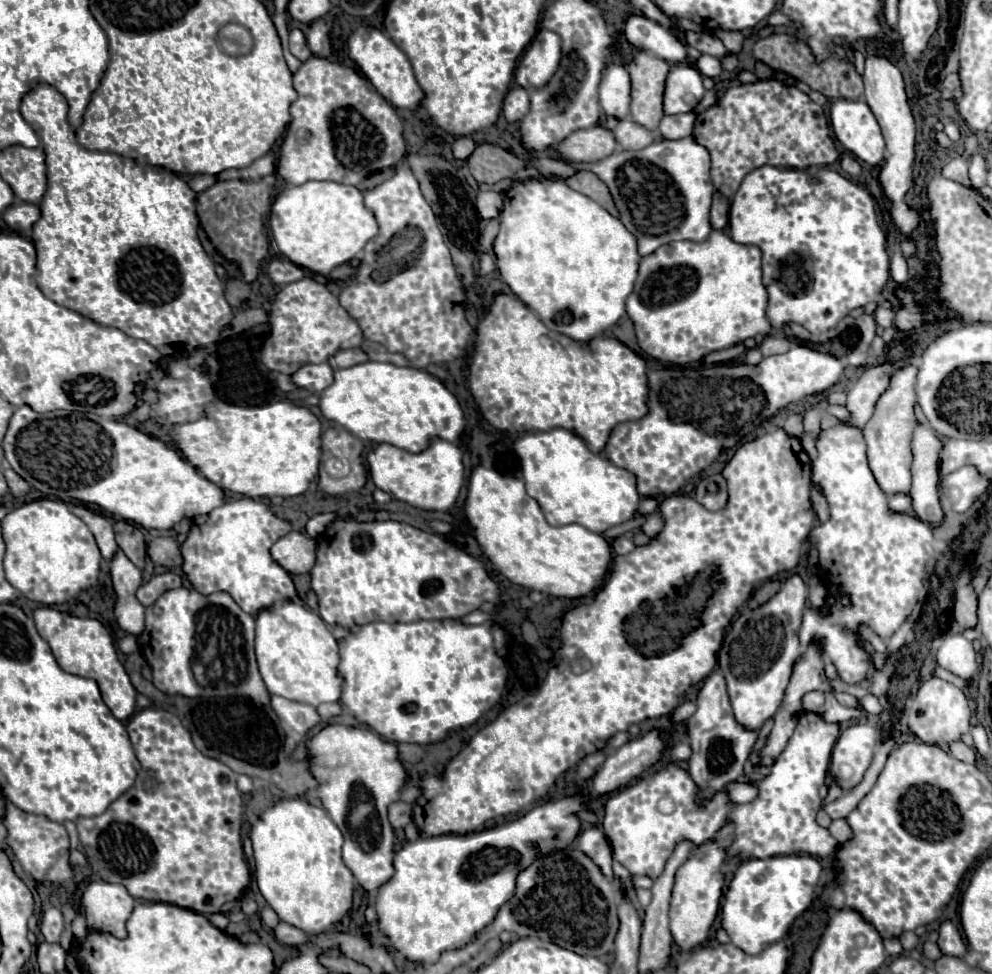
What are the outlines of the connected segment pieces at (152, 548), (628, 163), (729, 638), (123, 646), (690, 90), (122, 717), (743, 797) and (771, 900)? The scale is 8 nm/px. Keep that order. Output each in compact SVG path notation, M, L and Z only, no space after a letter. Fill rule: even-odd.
M161 535L153 539L147 547L147 553L153 559L153 563L159 563L167 569L177 569L181 567L181 561L183 561L179 545L171 535Z
M693 137L679 141L661 139L639 151L617 151L597 169L595 163L587 165L587 169L597 173L609 187L619 211L619 221L637 239L639 255L649 255L671 241L705 241L705 237L709 237L709 209L715 191L709 167L709 151Z
M799 575L789 577L777 595L757 609L741 609L737 621L725 631L721 653L717 655L719 669L725 673L727 691L731 697L735 719L747 729L761 729L779 709L785 689L789 685L793 665L801 659L797 629L801 625L803 609L807 603L807 587Z
M126 634L118 642L119 649L125 654L131 654L139 650L139 642L136 636Z
M679 63L673 65L667 81L665 81L665 93L663 93L663 111L665 115L677 115L693 111L695 105L701 101L705 93L701 73L687 65Z
M37 607L33 611L33 619L35 619L35 627L37 627L39 635L49 643L49 647L57 659L57 665L71 675L95 679L95 683L99 685L103 703L109 707L113 717L119 721L127 721L131 717L131 713L135 711L135 693L137 691L133 689L123 665L119 663L119 657L113 647L113 639L109 635L109 631L97 619L75 617L75 615L61 613L51 607Z
M733 781L725 789L729 791L731 801L735 801L735 803L749 803L749 801L753 801L757 797L757 789L753 785L749 785L749 783Z
M779 855L747 859L735 871L721 907L721 925L733 945L757 955L775 941L787 937L791 923L811 905L821 865L811 855Z

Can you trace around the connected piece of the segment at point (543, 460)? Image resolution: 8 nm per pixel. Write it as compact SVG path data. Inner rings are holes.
M567 429L525 433L513 443L513 449L521 461L525 489L539 503L549 525L577 523L593 533L603 533L635 517L639 493L633 473L591 453L575 433Z

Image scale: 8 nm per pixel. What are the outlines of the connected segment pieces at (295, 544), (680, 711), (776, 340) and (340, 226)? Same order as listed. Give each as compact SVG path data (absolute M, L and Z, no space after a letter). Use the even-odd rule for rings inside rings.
M289 531L271 547L271 557L287 573L307 573L315 565L315 541L297 531Z
M685 701L685 703L681 703L681 705L671 713L671 721L673 721L675 725L679 725L679 723L685 721L687 717L691 717L693 713L695 713L695 703Z
M767 335L763 339L763 343L759 345L761 353L767 357L767 355L777 355L777 353L785 353L789 349L789 341L785 337L773 337L773 335Z
M307 181L311 185L284 188L271 205L271 243L301 269L327 276L333 267L355 259L365 243L377 235L377 221L363 205L357 187L335 181Z

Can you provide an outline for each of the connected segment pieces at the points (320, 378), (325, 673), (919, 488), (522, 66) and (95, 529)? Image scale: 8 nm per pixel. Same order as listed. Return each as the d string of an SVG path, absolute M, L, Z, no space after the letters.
M309 363L309 365L301 365L301 369L297 369L291 375L291 383L297 387L303 387L307 391L323 391L333 383L333 369L329 363Z
M291 601L261 609L255 619L255 653L269 693L313 707L339 701L343 679L337 675L337 641L319 613Z
M923 425L915 427L913 433L913 513L931 523L939 525L943 521L943 509L939 505L939 451L943 443L941 439Z
M539 29L535 39L531 41L529 49L521 57L515 83L523 89L539 89L549 83L553 73L557 71L561 59L561 37L549 29Z
M69 505L69 509L83 521L87 523L87 527L91 529L91 533L95 535L95 541L97 541L97 547L101 551L101 555L105 559L111 559L115 549L117 549L117 543L115 543L115 535L113 535L113 519L107 519L83 505Z

